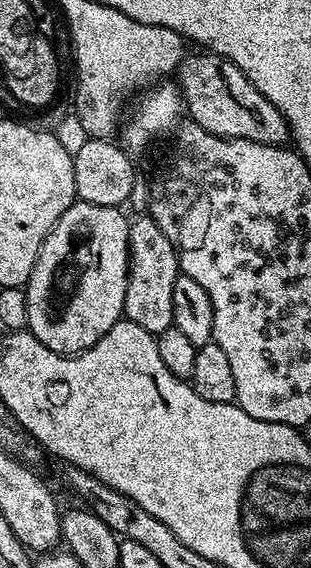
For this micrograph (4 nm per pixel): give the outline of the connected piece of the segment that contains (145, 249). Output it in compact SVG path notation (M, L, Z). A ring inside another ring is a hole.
M149 216L133 219L130 222L130 275L128 276L128 288L126 289L126 308L125 317L129 321L140 324L152 335L160 335L166 331L169 326L174 325L172 316L172 291L179 276L178 257L164 232L160 232L160 224L152 220Z

